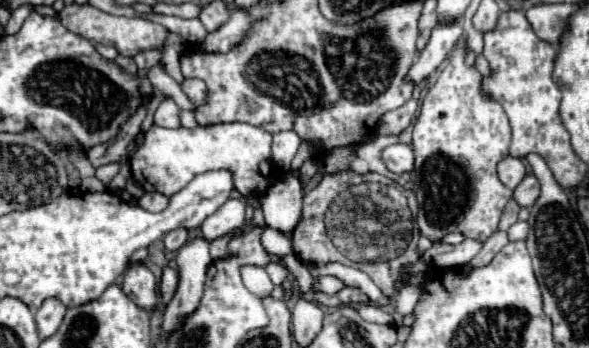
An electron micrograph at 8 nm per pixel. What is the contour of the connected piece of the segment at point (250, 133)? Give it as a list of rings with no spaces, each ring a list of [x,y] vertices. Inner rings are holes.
[[[220,123],[196,129],[156,127],[156,133],[152,125],[142,147],[132,157],[132,169],[134,177],[142,181],[142,187],[146,191],[158,191],[168,197],[184,189],[196,175],[218,169],[228,169],[232,173],[234,189],[242,197],[248,197],[252,193],[262,195],[278,179],[270,145],[272,135],[268,131],[262,131],[262,127],[248,123]]]

